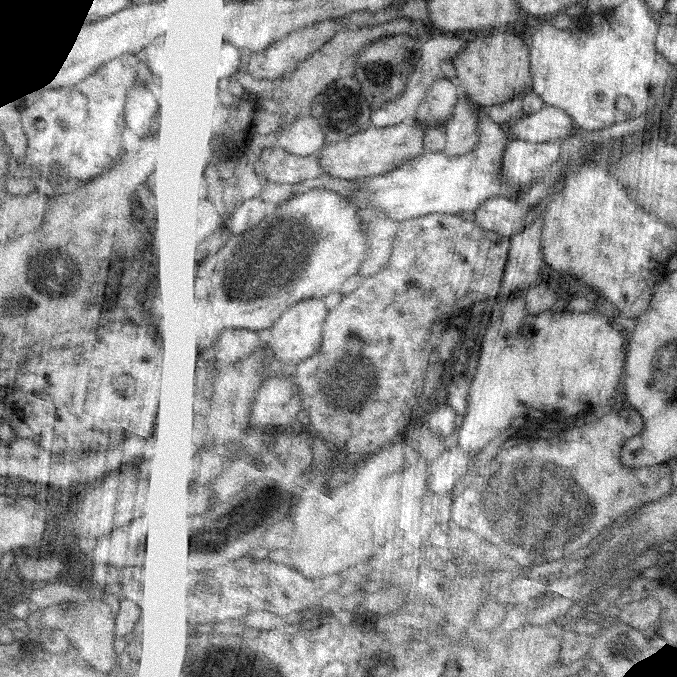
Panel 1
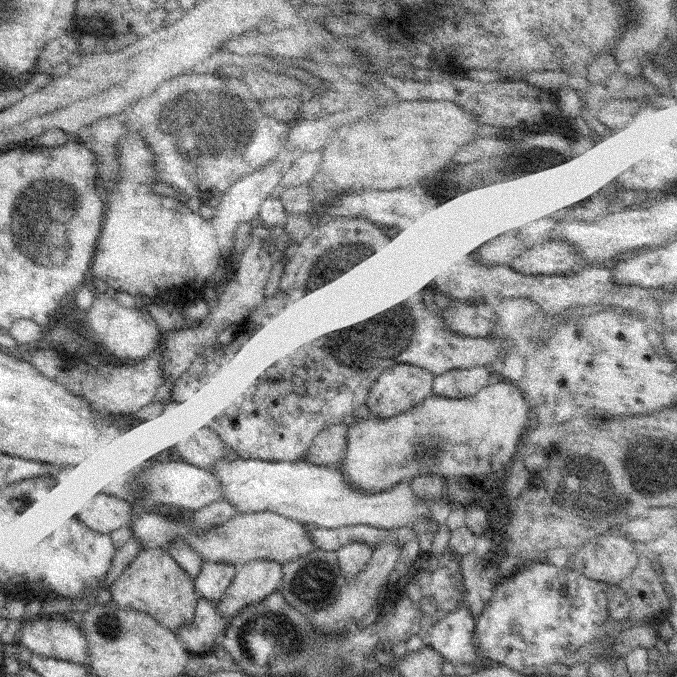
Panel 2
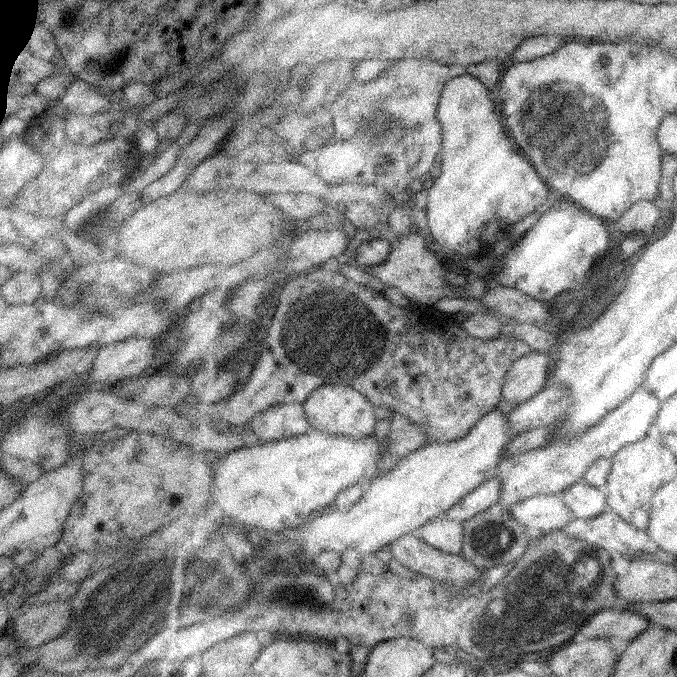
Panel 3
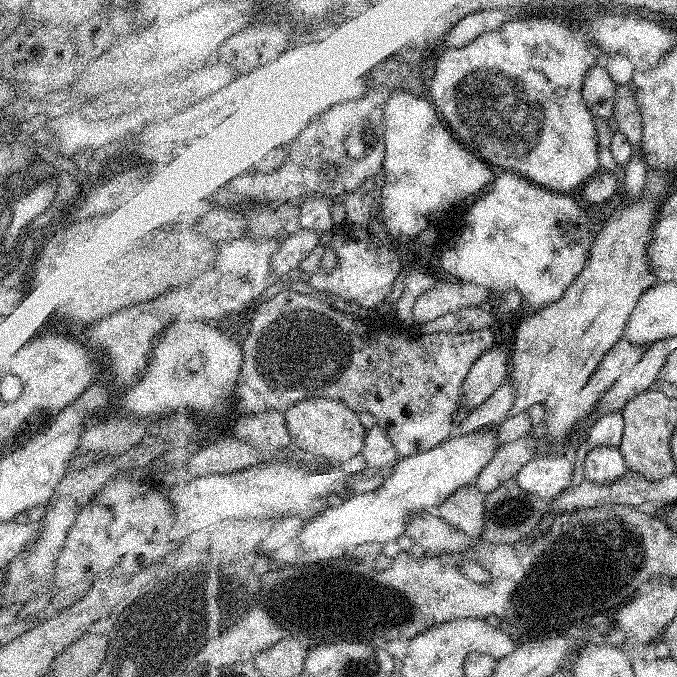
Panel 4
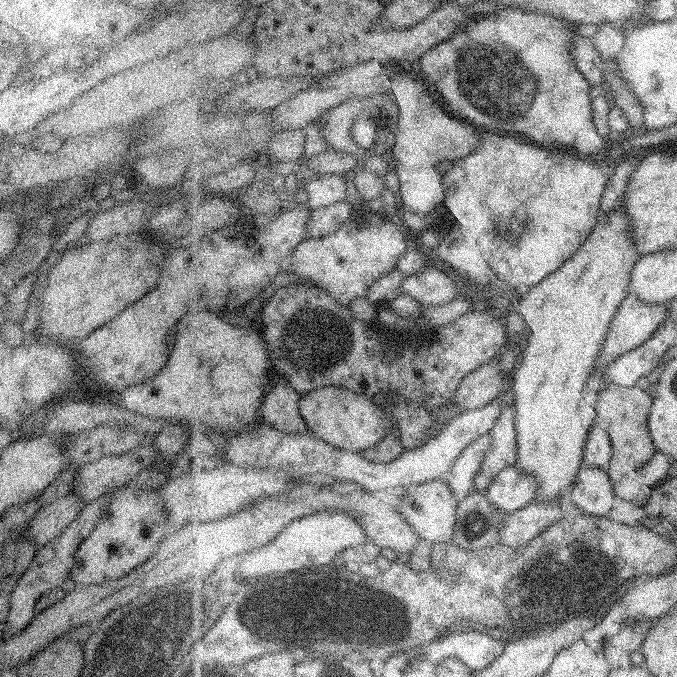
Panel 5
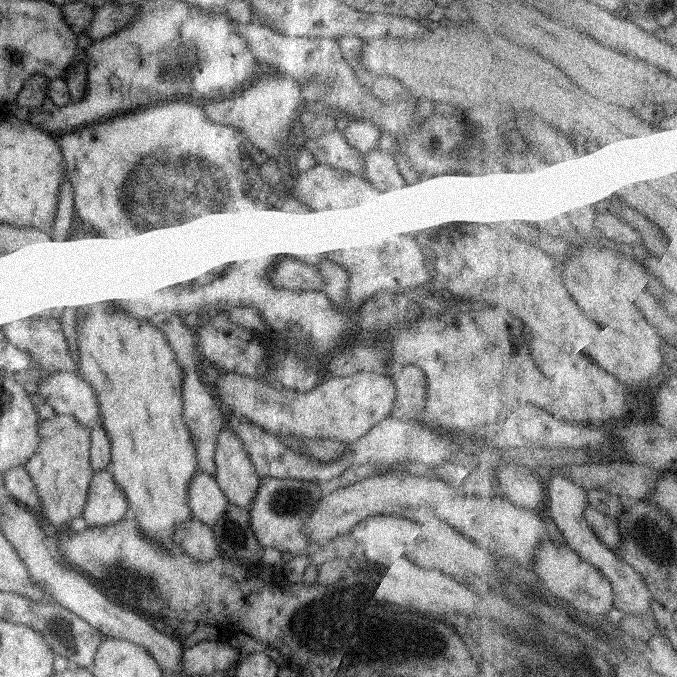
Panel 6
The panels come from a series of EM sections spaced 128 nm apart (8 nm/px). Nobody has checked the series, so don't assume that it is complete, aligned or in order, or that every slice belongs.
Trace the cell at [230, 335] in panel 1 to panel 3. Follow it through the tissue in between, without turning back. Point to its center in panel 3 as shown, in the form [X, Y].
[281, 422]

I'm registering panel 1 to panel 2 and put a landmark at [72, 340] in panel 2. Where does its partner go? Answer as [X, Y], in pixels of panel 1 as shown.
[621, 264]

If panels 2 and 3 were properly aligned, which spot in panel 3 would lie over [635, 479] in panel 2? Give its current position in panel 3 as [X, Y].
[164, 603]

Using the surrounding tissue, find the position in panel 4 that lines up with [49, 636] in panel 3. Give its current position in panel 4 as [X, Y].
[96, 671]

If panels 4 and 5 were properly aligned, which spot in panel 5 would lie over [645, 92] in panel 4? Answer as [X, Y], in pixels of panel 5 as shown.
[645, 62]

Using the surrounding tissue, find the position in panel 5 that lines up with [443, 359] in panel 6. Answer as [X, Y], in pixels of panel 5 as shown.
[254, 371]

